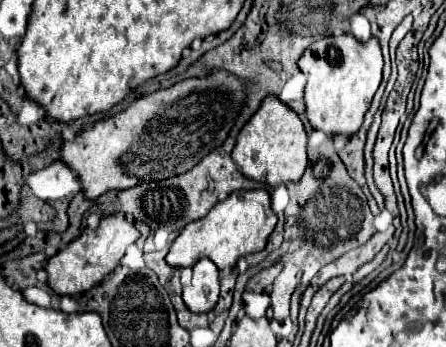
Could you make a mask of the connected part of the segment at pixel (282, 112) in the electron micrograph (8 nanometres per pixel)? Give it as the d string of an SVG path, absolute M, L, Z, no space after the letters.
M267 96L251 120L243 126L233 148L233 160L241 168L241 174L255 182L265 182L271 188L281 184L299 182L307 168L307 134L299 116L285 106L279 98Z

